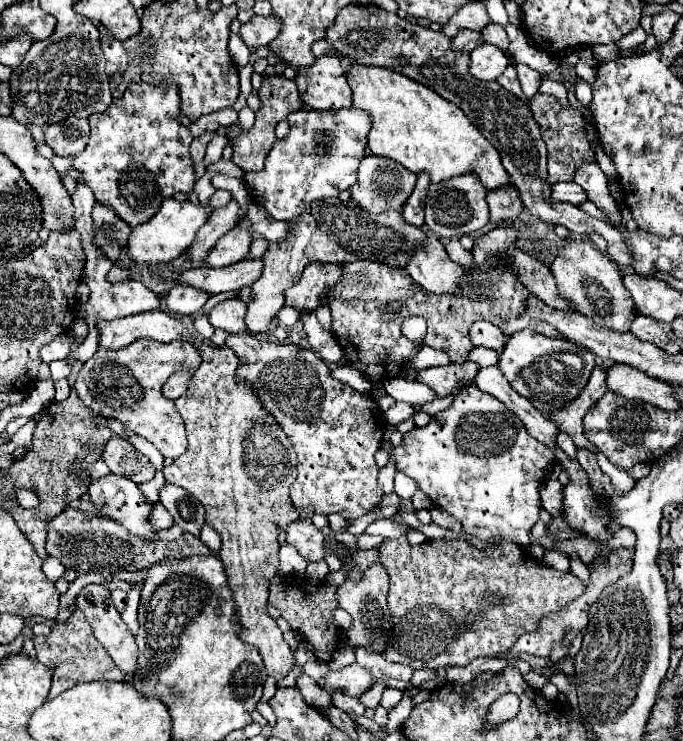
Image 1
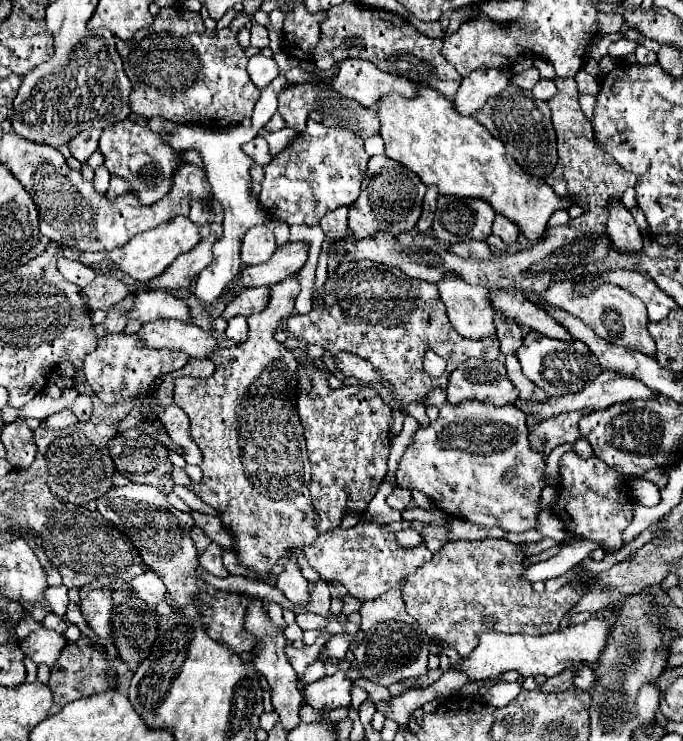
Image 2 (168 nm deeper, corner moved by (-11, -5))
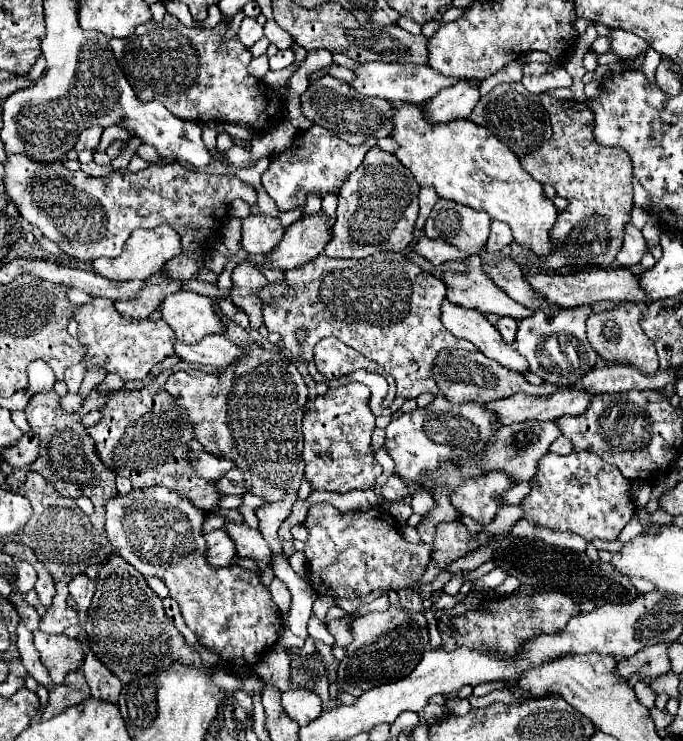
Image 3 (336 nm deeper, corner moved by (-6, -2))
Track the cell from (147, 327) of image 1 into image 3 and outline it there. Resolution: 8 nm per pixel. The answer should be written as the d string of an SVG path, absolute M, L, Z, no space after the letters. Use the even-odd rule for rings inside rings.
M223 334L203 336L197 344L185 344L175 340L175 354L189 364L209 364L215 368L223 368L243 356L243 348L235 346Z

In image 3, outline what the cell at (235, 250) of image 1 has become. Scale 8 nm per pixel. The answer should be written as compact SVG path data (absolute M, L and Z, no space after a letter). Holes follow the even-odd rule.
M247 216L243 218L243 230L241 230L241 246L249 254L267 254L271 252L279 240L283 238L283 226L279 218L271 216Z

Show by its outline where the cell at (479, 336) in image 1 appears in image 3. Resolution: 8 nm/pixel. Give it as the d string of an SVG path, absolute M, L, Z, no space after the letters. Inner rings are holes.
M489 314L487 320L501 332L503 340L507 344L513 344L515 342L515 334L517 334L517 320L513 318L507 318L507 316L497 316L497 314Z

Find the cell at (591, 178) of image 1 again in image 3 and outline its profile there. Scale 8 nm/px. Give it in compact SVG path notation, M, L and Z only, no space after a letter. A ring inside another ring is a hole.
M627 224L625 234L623 234L623 246L617 254L617 262L625 268L631 268L631 266L639 264L645 248L647 248L647 242L645 242L641 230L637 230L633 224Z

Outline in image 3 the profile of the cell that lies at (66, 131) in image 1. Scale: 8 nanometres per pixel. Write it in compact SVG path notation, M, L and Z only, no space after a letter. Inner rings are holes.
M87 128L79 134L79 140L75 144L75 152L81 152L81 150L95 150L99 140L101 140L101 134L103 134L103 128Z

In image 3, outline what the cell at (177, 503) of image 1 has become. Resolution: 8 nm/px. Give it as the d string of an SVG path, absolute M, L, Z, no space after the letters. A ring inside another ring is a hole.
M225 520L223 528L235 542L239 558L255 558L259 562L259 568L267 566L267 562L271 560L271 548L259 530L247 526L245 522L233 520Z

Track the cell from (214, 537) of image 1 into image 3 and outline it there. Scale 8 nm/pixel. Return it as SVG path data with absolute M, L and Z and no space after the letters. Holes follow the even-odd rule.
M275 578L275 580L273 580L273 588L275 588L275 592L271 592L273 602L279 606L279 610L281 610L283 614L287 614L287 612L289 612L289 606L291 606L291 594L289 594L285 582L281 582L279 578Z

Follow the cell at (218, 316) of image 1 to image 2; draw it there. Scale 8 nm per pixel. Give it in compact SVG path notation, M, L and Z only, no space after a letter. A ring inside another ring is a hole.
M244 287L228 303L222 317L224 319L232 319L236 315L250 317L252 313L264 311L268 307L268 299L270 299L270 287Z

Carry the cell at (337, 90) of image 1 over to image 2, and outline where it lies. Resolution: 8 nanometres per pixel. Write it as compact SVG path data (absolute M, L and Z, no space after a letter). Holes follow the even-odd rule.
M346 59L340 63L340 71L332 81L334 89L360 105L374 109L382 97L390 93L398 93L402 97L416 97L420 83L388 75L376 69L374 63L364 59Z

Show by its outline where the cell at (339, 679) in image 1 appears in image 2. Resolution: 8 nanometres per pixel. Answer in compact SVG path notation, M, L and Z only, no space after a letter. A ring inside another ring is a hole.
M336 671L334 675L326 675L316 683L306 685L306 689L302 689L302 695L304 695L302 705L310 705L318 713L332 711L336 707L348 707L350 687L352 687L352 681L346 679L344 671Z

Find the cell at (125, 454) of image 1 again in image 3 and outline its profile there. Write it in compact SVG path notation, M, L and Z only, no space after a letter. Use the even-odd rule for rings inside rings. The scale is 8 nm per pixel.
M169 372L157 376L149 386L141 388L141 390L131 390L131 392L115 392L115 396L111 396L111 400L107 402L107 408L101 410L103 418L99 424L95 424L93 428L89 428L91 438L95 440L97 452L101 462L111 468L115 474L125 476L131 480L133 488L143 488L143 486L165 486L181 496L185 496L191 504L195 504L201 510L211 510L217 506L221 494L215 490L213 482L207 480L199 480L195 476L195 472L191 472L191 464L187 464L187 456L189 456L189 446L187 440L191 440L191 424L187 424L187 418L179 412L179 406L175 406L175 400L171 400L171 396L165 392L163 384L167 380Z

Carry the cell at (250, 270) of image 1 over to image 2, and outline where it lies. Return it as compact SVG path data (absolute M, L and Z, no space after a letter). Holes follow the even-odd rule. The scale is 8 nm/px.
M302 241L286 243L276 249L276 253L260 265L248 265L240 271L242 287L268 287L284 281L286 277L298 273L308 259L308 245Z

